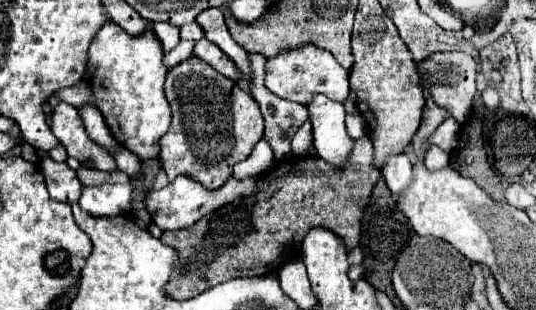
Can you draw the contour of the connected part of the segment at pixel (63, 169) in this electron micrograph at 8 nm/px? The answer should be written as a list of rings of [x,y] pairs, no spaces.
[[[48,156],[42,158],[42,170],[44,170],[44,180],[52,200],[68,202],[68,204],[78,202],[82,194],[82,184],[76,178],[74,170],[70,170],[66,164],[58,164],[50,160]]]

